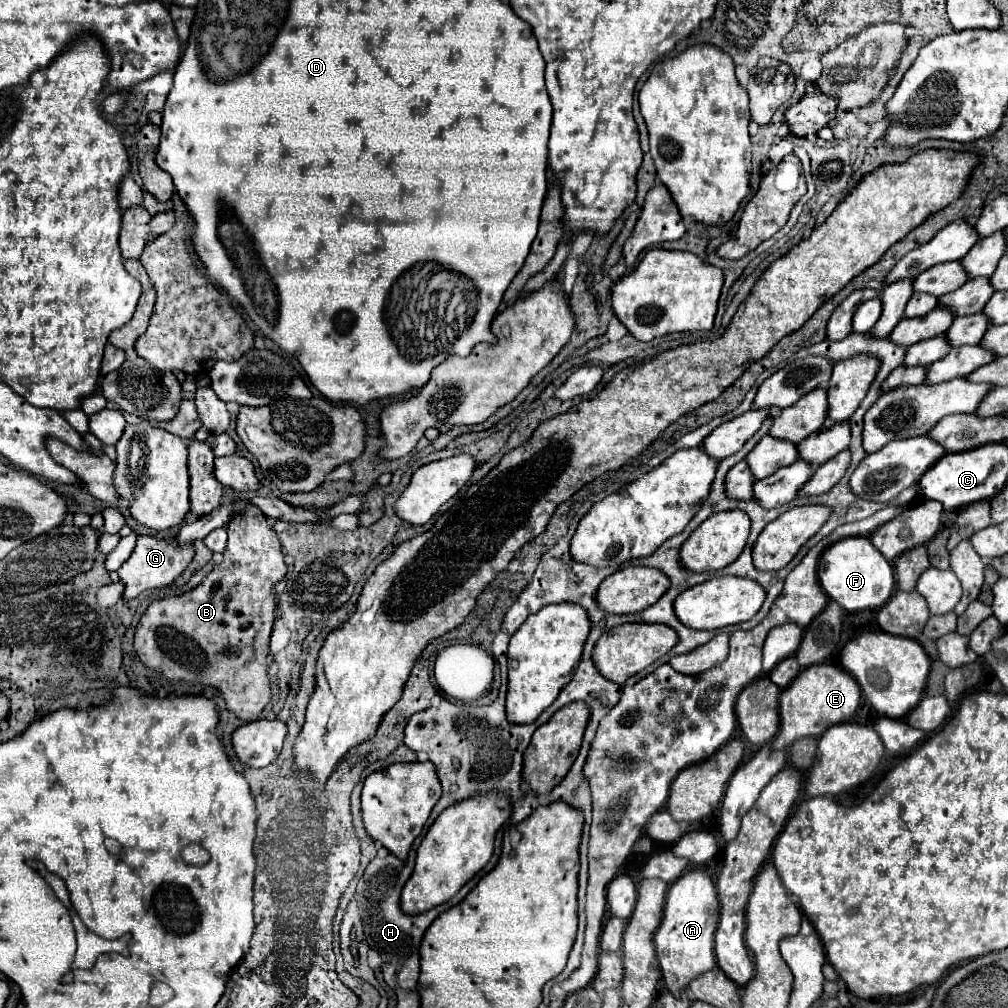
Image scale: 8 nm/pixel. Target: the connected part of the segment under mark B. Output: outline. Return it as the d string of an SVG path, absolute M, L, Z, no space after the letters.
M249 506L241 516L235 516L227 524L229 540L223 552L223 560L203 578L203 582L181 596L163 598L151 602L135 628L135 652L141 662L169 680L187 680L215 686L223 692L227 710L241 720L257 720L263 708L271 702L271 678L269 678L269 636L275 620L275 586L285 578L287 566L283 562L281 544L273 528L269 528L265 514Z

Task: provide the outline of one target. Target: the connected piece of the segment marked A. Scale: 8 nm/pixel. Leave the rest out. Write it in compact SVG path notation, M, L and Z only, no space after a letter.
M703 870L687 872L669 886L663 908L663 920L655 934L655 952L665 984L669 992L673 992L675 996L679 996L681 990L687 988L693 978L705 974L715 966L713 938L717 924L719 924L719 902L715 884L711 882L711 876L707 872Z

